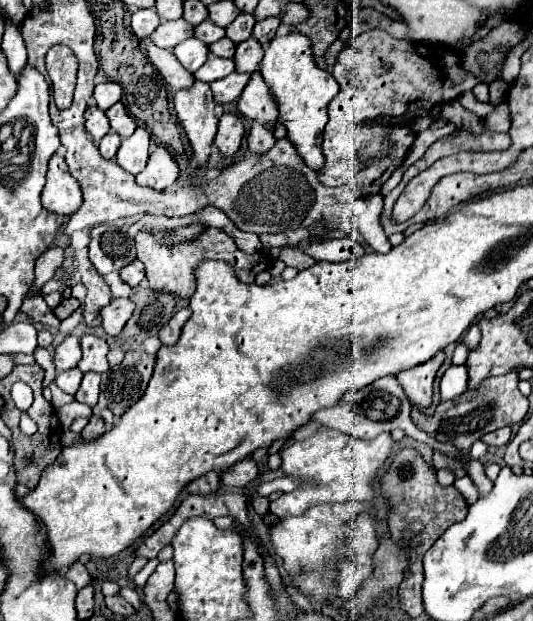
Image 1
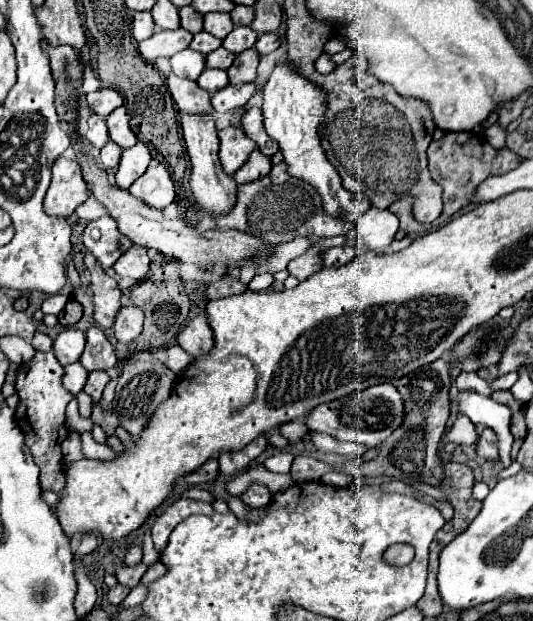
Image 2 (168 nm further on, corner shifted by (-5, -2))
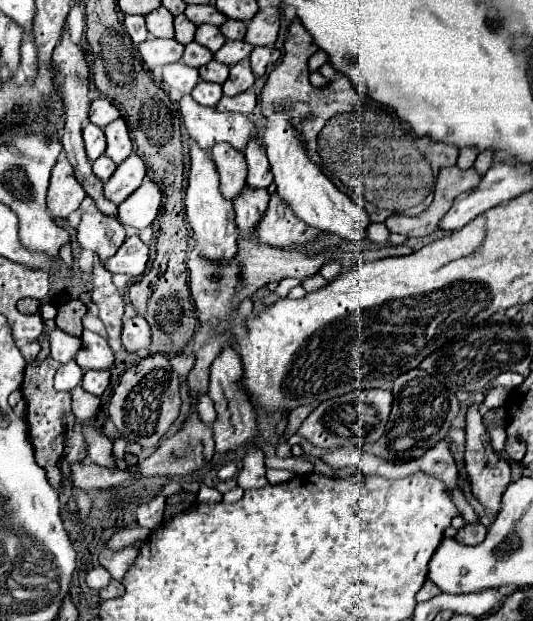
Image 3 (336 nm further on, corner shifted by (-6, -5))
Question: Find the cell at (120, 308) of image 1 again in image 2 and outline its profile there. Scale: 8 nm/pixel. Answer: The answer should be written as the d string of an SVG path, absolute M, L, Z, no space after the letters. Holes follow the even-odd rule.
M122 306L114 320L114 336L118 342L132 342L142 332L144 314L138 306Z

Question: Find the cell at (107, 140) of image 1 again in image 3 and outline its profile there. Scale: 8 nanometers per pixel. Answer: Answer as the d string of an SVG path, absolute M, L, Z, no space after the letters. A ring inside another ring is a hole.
M101 155L101 157L93 163L93 175L99 177L101 181L107 181L107 179L113 175L115 169L117 169L117 165L115 165L109 157L105 157L105 155Z

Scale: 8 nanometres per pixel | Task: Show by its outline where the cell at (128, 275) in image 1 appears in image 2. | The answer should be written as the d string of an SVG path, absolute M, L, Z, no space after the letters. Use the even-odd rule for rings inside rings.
M132 246L128 252L122 254L122 258L112 266L118 276L130 276L134 280L142 280L148 274L148 256L146 248Z

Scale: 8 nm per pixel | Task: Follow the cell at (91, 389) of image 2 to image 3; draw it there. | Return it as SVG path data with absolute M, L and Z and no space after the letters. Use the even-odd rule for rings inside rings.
M107 369L87 371L83 375L83 381L81 381L81 387L93 395L101 395L107 385L109 385L109 371Z

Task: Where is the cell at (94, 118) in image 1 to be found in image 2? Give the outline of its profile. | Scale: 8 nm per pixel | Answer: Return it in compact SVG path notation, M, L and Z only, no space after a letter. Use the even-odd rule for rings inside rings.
M90 114L88 124L86 124L86 132L84 132L86 140L92 144L94 150L104 148L104 144L108 142L108 128L106 128L106 118L100 118L98 114Z

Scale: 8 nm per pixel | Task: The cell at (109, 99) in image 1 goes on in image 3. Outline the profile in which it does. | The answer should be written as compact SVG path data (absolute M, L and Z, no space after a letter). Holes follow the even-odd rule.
M95 99L93 103L91 103L91 107L89 107L89 121L91 123L95 123L97 127L105 127L105 125L109 125L111 121L115 121L117 117L121 117L119 115L119 111L117 111L117 107L115 105L111 105L107 99Z

